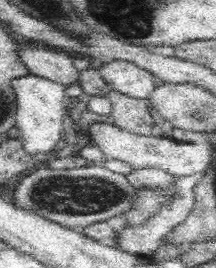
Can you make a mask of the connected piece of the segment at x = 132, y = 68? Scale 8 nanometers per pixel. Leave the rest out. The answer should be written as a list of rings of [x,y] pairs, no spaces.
[[[114,60],[102,65],[102,78],[119,92],[139,99],[149,99],[160,82],[147,68],[130,60]]]

